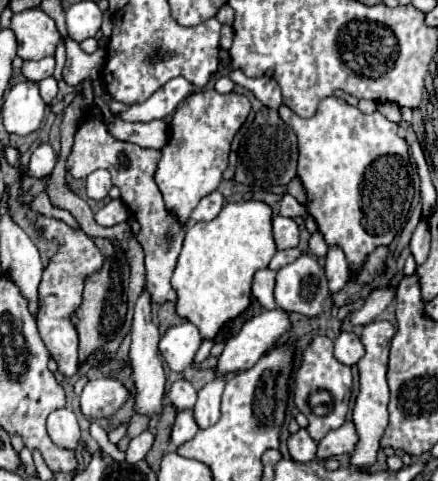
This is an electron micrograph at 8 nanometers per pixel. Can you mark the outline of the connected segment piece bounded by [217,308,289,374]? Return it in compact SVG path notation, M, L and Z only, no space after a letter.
M265 310L259 316L247 320L241 332L225 344L225 350L217 358L217 372L243 372L255 366L255 362L273 348L281 336L289 330L289 318L283 310Z

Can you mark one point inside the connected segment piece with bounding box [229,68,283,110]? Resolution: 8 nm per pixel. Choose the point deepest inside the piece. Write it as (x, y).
(267, 90)

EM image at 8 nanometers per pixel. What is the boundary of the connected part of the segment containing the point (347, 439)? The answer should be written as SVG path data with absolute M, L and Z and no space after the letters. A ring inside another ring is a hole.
M347 420L339 430L329 432L319 442L317 456L319 458L329 458L329 456L337 456L337 454L351 454L355 450L357 442L359 442L359 436L355 432L355 424L351 420Z

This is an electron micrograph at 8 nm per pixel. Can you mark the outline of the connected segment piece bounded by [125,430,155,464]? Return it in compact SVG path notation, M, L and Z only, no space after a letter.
M149 430L141 432L139 436L135 436L135 438L129 442L129 448L127 448L127 452L125 452L125 454L127 454L127 462L129 462L129 464L135 464L135 462L143 460L143 458L147 456L147 452L151 450L153 442L155 442L155 436L153 436Z

